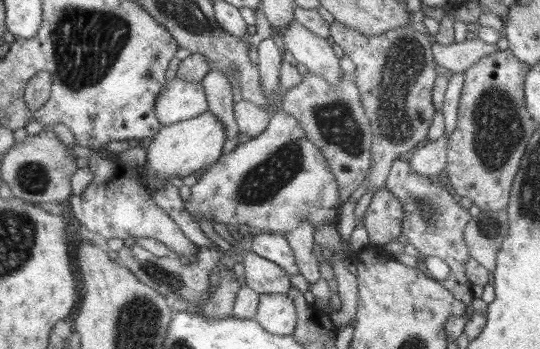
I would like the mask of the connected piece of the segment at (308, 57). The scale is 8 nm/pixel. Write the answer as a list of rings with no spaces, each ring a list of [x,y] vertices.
[[[295,20],[282,32],[278,41],[287,58],[303,63],[309,72],[323,76],[330,86],[336,86],[343,72],[339,58],[325,38],[309,32]]]

